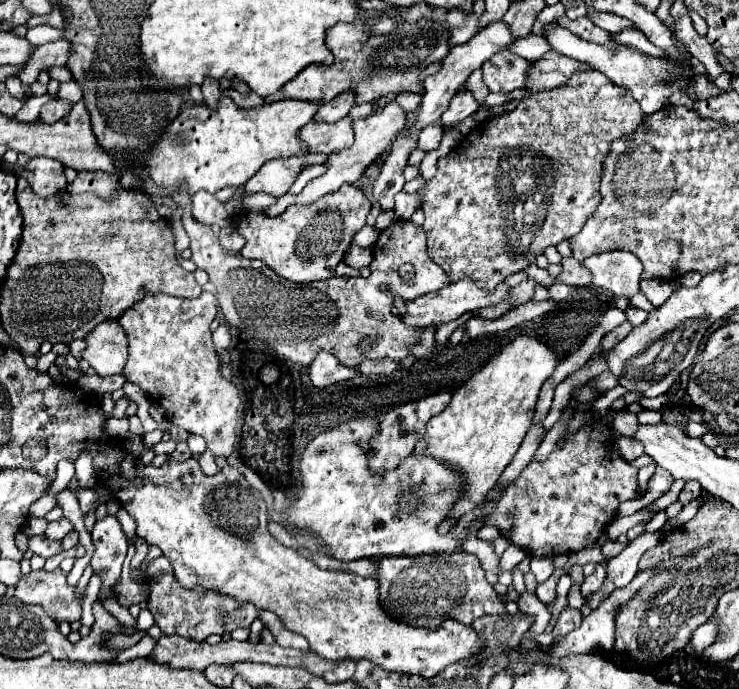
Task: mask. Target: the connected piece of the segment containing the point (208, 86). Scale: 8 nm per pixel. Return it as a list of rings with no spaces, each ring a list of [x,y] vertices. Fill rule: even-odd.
[[[206,77],[202,83],[202,95],[204,95],[204,103],[206,105],[216,105],[216,101],[220,99],[220,87],[218,81],[212,77]]]

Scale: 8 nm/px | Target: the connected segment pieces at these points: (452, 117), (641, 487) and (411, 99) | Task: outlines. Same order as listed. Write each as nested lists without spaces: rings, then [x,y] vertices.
[[[460,91],[452,97],[450,101],[450,107],[447,111],[441,116],[441,121],[444,126],[455,125],[456,123],[462,121],[464,117],[476,113],[476,99],[472,95],[472,91]]]
[[[652,462],[638,471],[638,495],[640,495],[640,497],[644,497],[644,495],[646,495],[648,481],[652,479],[652,475],[654,475],[656,467],[656,463]]]
[[[400,93],[398,97],[396,97],[396,101],[400,103],[400,107],[404,109],[404,111],[414,111],[418,105],[420,105],[420,99],[422,99],[422,95],[414,95],[414,93]]]

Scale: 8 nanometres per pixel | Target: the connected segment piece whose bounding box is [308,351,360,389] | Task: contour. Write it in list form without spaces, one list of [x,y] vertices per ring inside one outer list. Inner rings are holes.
[[[320,351],[316,355],[316,359],[312,361],[312,365],[308,367],[308,375],[312,379],[312,383],[320,389],[336,385],[340,381],[348,381],[360,375],[360,371],[356,371],[354,367],[346,367],[342,365],[332,353],[328,351]]]

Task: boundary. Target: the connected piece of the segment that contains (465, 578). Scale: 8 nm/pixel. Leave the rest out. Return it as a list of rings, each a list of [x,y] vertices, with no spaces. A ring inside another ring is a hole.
[[[466,551],[454,553],[428,553],[416,557],[384,557],[376,561],[380,605],[396,621],[412,627],[436,631],[444,619],[460,605],[460,621],[470,625],[484,615],[506,613],[506,601],[486,581],[484,569],[476,555]]]

